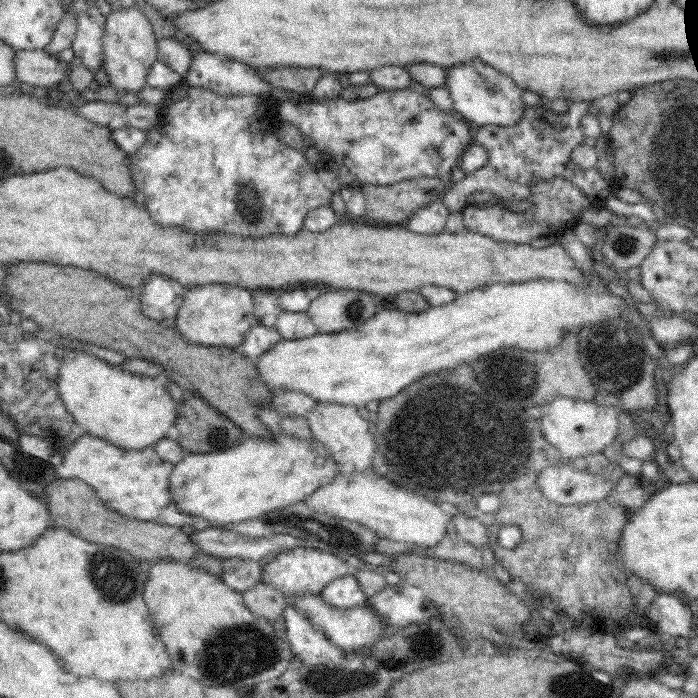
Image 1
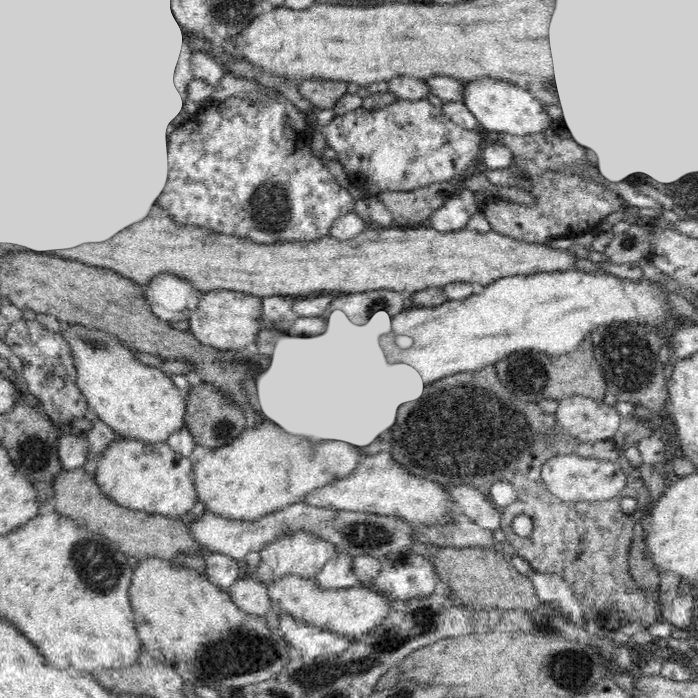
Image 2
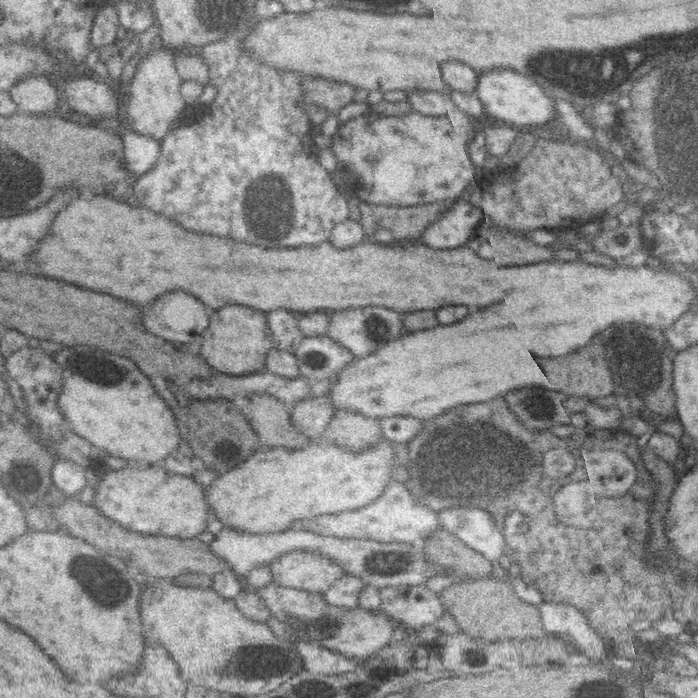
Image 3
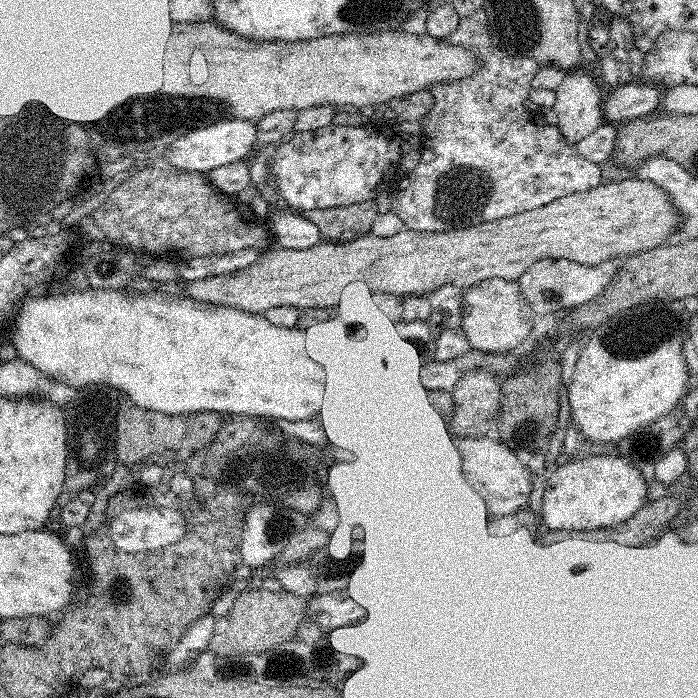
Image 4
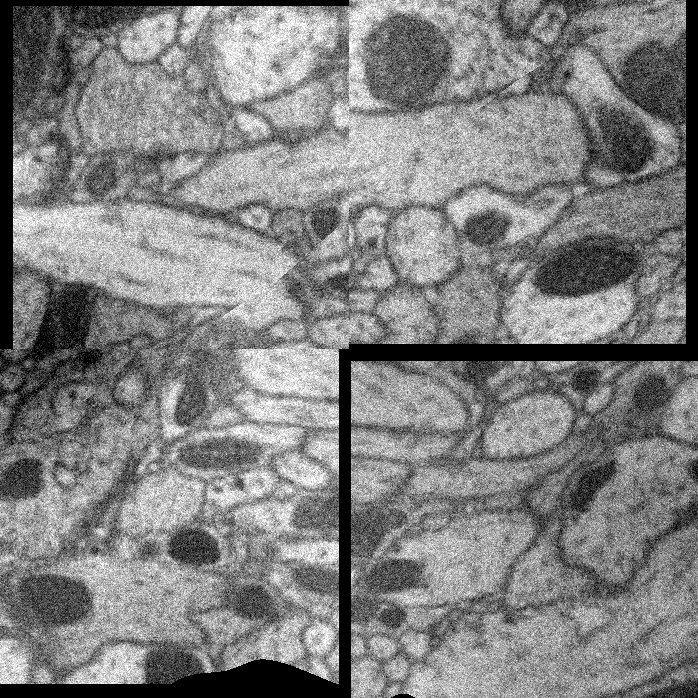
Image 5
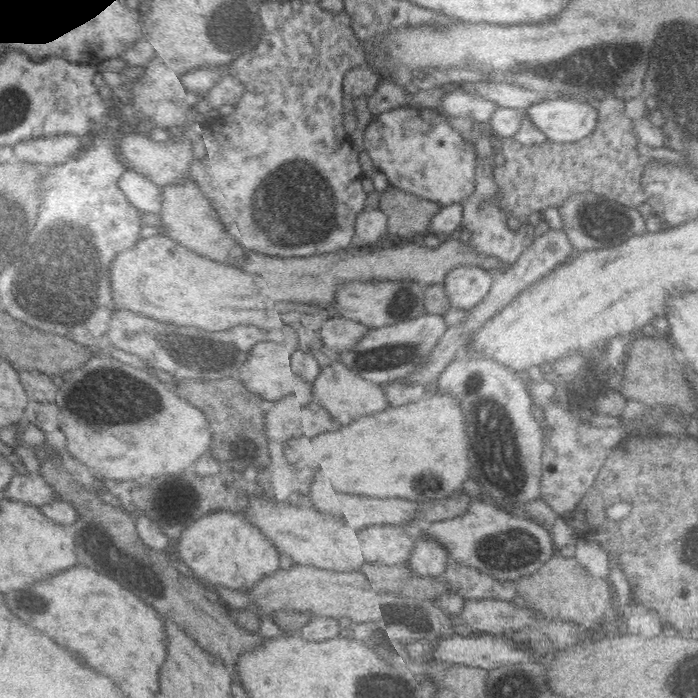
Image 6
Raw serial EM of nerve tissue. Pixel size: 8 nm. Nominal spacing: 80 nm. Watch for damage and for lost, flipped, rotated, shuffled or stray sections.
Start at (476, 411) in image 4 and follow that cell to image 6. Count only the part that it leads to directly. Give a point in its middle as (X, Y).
(293, 416)

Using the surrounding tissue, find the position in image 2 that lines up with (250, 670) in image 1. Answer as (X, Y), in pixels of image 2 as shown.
(235, 672)

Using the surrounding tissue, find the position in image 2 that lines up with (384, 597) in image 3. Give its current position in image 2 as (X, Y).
(385, 568)

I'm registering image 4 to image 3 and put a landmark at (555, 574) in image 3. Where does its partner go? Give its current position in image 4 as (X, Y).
(198, 592)

